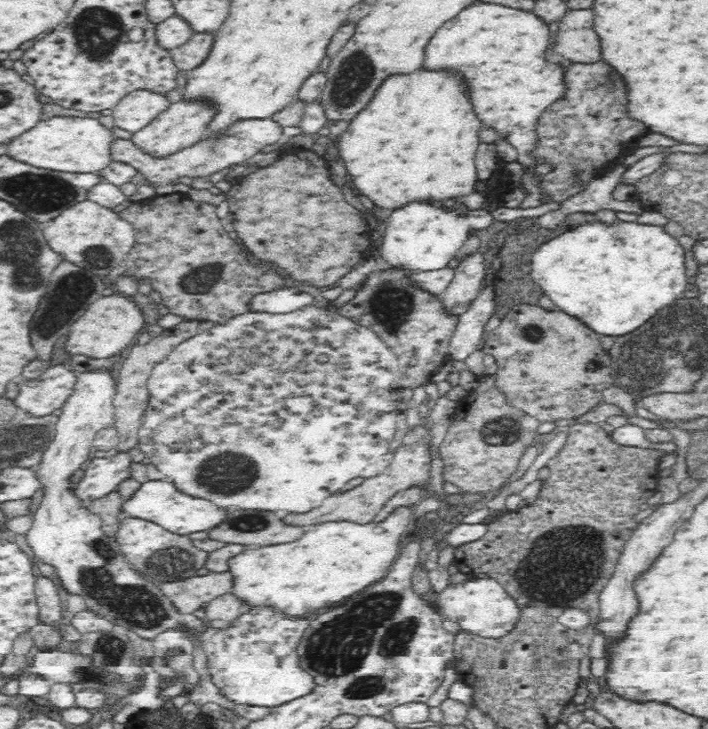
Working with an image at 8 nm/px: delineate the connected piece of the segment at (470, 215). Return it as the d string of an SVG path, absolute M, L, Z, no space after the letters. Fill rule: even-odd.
M408 202L402 208L392 208L390 216L385 218L387 227L380 236L383 242L380 252L391 266L412 272L444 269L457 256L472 230L482 230L493 222L491 213L482 208L468 209L466 214L462 214L458 205L444 208L426 202Z

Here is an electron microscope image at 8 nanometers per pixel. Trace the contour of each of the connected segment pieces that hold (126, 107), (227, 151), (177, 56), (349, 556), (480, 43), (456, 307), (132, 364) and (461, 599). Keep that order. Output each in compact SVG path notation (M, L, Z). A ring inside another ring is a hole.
M140 89L126 95L111 108L114 125L130 133L138 132L154 120L171 105L163 94Z
M244 118L228 124L222 130L212 131L202 140L195 142L192 146L182 148L174 154L158 156L150 154L140 148L131 139L118 139L113 146L113 160L131 164L142 176L150 182L156 190L156 195L164 196L173 193L174 184L180 179L208 178L211 174L227 175L230 166L238 168L239 164L248 162L254 154L262 152L266 146L281 143L284 140L282 127L276 124L271 118L254 119Z
M195 32L188 42L171 49L171 55L179 70L194 70L208 57L215 41L214 32Z
M402 507L391 512L380 522L354 524L354 522L324 522L312 526L300 540L290 544L274 544L262 546L256 550L245 550L230 562L230 572L234 575L233 593L253 606L266 602L268 606L278 606L278 610L286 614L306 614L310 610L326 608L326 604L342 602L364 588L372 586L374 582L382 580L393 565L399 554L399 549L409 534L408 524L412 520L413 508Z
M480 2L462 12L460 18L454 18L454 22L442 26L434 34L430 50L426 50L426 66L458 66L470 78L482 122L496 133L494 142L504 140L516 148L516 161L524 171L537 164L530 152L536 141L538 121L568 92L562 66L546 60L548 46L550 28L544 18L528 10Z
M480 250L462 256L455 269L454 280L445 294L440 294L446 309L460 316L481 292L482 280L486 276L486 262Z
M182 321L168 330L162 330L162 333L156 338L148 341L144 345L132 345L125 351L126 358L122 360L122 366L118 372L118 381L116 382L116 392L113 398L113 408L116 408L116 416L120 420L122 426L114 426L118 431L118 444L116 451L126 452L133 449L137 445L138 436L136 436L136 428L138 426L130 426L134 422L140 420L140 416L144 416L150 406L151 392L149 391L147 382L153 373L153 368L167 359L180 344L190 338L194 338L202 330L199 321ZM128 354L128 356L127 356Z
M492 576L479 579L468 579L455 585L448 585L433 603L443 620L456 622L460 626L461 635L501 640L509 636L518 624L520 610L514 600L501 584Z

